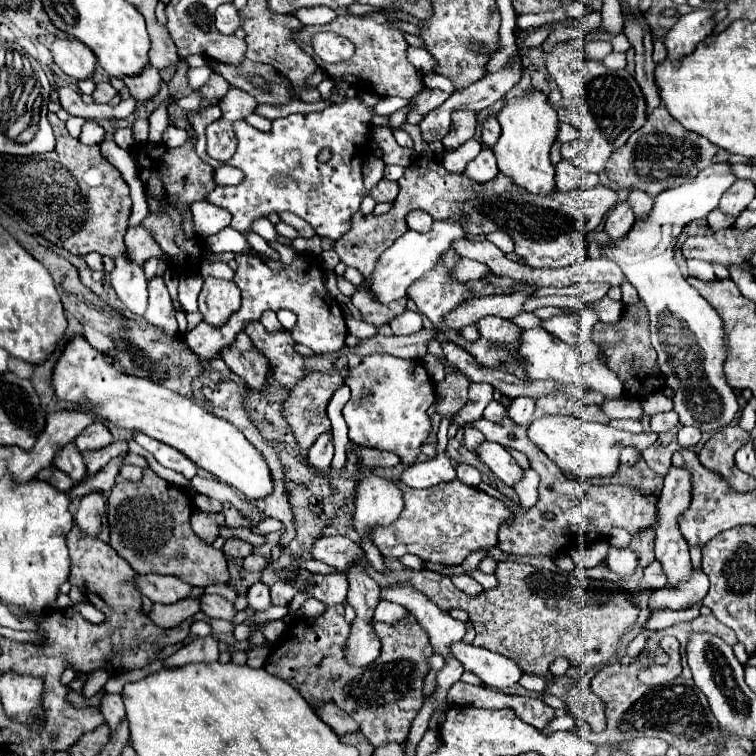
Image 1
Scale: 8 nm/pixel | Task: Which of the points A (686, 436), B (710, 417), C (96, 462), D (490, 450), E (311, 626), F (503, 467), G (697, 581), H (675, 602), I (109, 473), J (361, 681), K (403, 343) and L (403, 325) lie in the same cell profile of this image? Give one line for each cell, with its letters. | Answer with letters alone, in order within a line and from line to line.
A
B
C
D F
E J
G H
I
K
L

